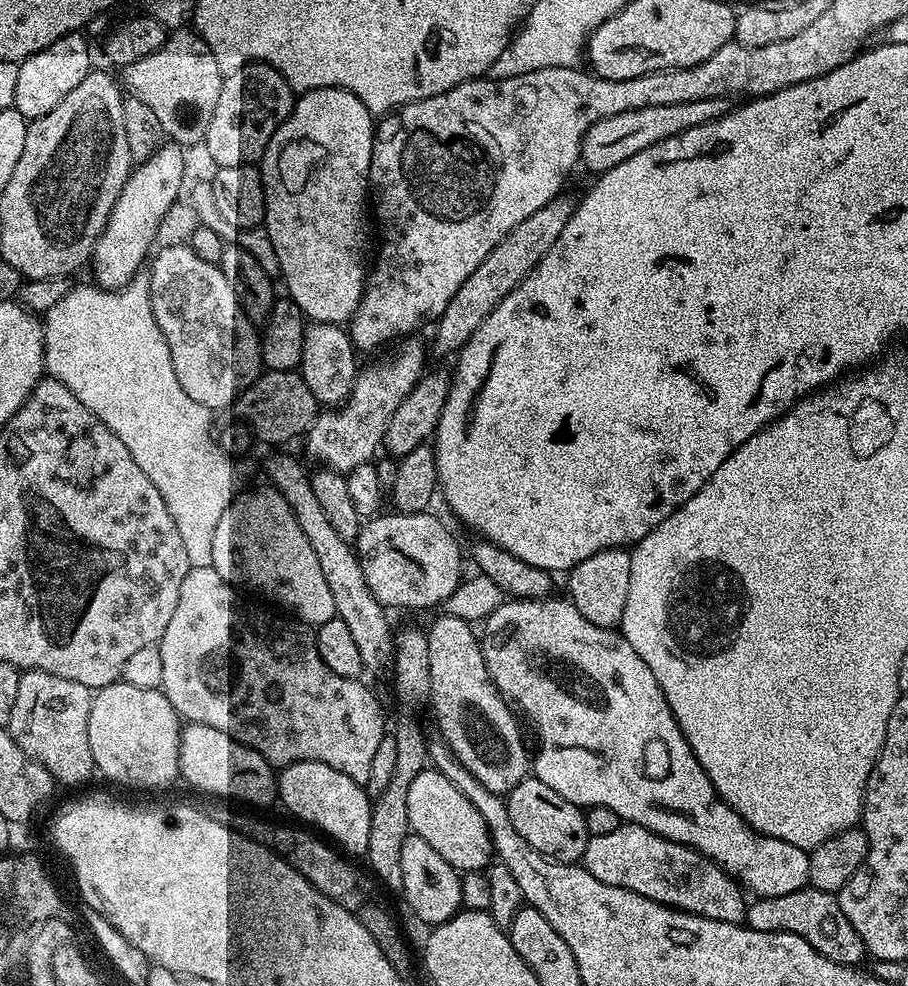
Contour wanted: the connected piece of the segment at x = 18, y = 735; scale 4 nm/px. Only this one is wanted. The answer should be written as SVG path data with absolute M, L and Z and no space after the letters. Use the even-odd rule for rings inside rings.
M24 670L18 682L18 699L6 725L14 742L31 760L37 760L50 770L53 781L64 784L84 784L94 776L96 763L90 754L88 723L93 689L82 682L70 682L54 674Z

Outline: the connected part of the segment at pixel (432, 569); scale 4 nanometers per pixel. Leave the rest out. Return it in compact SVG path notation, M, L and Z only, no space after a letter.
M395 510L389 516L377 514L365 519L360 525L360 533L356 535L354 549L360 559L362 574L366 578L366 586L370 586L370 594L378 598L385 609L392 608L432 608L443 605L445 600L454 594L454 590L462 583L460 576L460 544L452 537L452 532L431 511L418 514L406 514Z

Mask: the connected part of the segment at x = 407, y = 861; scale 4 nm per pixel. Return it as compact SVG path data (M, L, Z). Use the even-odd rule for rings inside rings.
M410 834L402 842L402 895L408 899L412 912L427 926L446 922L462 908L461 873L457 872L426 838Z

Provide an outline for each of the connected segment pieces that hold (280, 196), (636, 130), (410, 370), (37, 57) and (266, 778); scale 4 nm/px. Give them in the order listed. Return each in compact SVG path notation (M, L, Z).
M309 88L295 97L292 112L278 126L278 130L270 138L264 155L259 161L260 180L264 183L264 218L262 224L267 228L274 250L280 263L279 275L284 278L288 287L287 295L300 307L309 321L317 324L343 325L351 321L353 312L360 305L360 295L366 283L366 264L364 268L364 243L368 240L368 232L364 229L364 203L370 200L370 166L372 165L372 116L373 113L352 92L344 88Z
M702 98L698 102L674 102L674 106L642 106L642 110L626 110L622 114L602 118L594 122L594 126L590 126L581 138L580 160L592 174L608 172L618 166L618 162L626 162L626 158L638 154L638 150L646 150L646 146L654 146L654 142L674 138L674 134L682 134L686 130L694 130L694 126L717 120L729 110L727 99Z
M408 338L404 345L401 346L400 349L396 352L396 357L393 358L389 364L380 364L377 368L364 368L361 367L359 371L356 373L356 381L354 382L354 386L350 390L350 394L348 395L347 400L344 401L343 404L333 407L331 410L324 410L317 415L316 420L312 423L308 431L306 433L306 441L308 440L308 452L313 456L314 459L317 460L317 465L323 466L325 469L331 470L333 472L339 472L341 474L347 474L355 470L358 466L362 466L363 464L369 463L377 455L376 451L381 451L384 435L386 434L386 426L390 424L390 418L394 418L394 410L398 410L398 406L402 403L402 398L406 398L406 394L410 394L410 390L414 390L414 386L420 380L421 376L424 375L426 371L426 365L424 365L424 352L426 356L426 348L419 344L418 341L412 340L416 338Z
M71 32L58 38L58 42L50 42L50 46L19 61L19 66L20 80L14 89L12 107L29 122L42 118L42 114L50 114L50 110L54 110L54 106L58 106L58 102L62 102L62 98L66 98L70 90L77 88L82 78L86 78L94 68L88 40L80 32Z
M185 723L181 727L179 779L200 792L209 792L209 797L239 802L241 805L268 804L278 796L278 776L267 758L241 744L230 734L214 730L214 726Z

